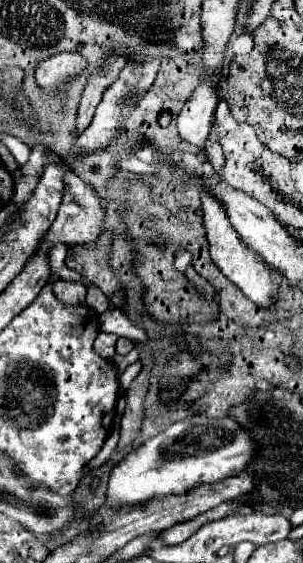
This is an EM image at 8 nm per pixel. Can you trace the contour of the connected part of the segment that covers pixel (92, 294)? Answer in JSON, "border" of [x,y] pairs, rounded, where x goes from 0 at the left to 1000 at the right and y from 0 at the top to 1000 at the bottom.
{"border":[[[314,506],[287,510],[287,542],[307,545],[320,556],[347,556],[347,549],[360,549],[353,528]]]}

